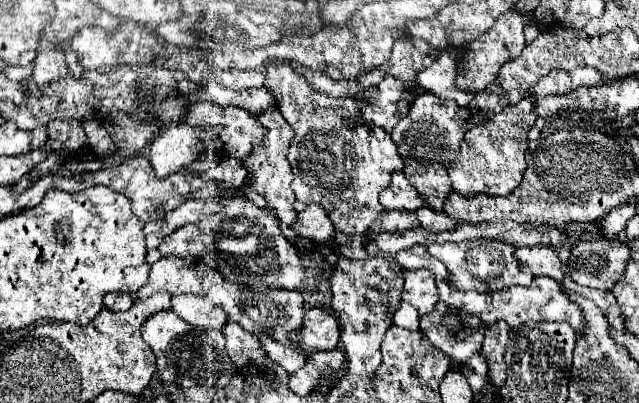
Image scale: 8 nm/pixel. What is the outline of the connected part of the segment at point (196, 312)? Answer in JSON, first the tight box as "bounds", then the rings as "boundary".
{"bounds":[171,295,227,331],"boundary":[[[177,295],[171,299],[171,309],[189,325],[201,325],[207,329],[221,331],[227,323],[227,315],[217,305],[211,305],[205,297]]]}

